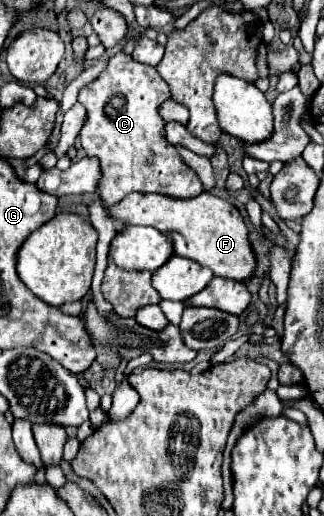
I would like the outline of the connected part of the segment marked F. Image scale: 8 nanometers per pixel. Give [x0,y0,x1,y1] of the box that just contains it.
[107,193,257,281]

